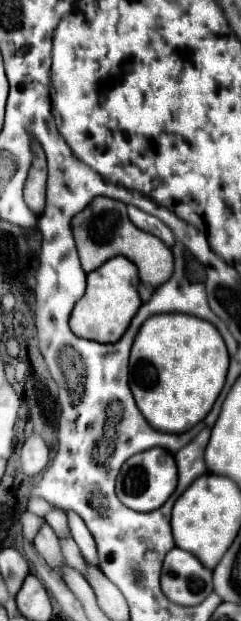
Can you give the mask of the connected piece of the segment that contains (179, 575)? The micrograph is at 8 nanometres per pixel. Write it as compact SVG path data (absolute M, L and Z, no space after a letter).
M175 547L165 557L161 587L177 605L199 605L213 591L213 571L195 555Z

